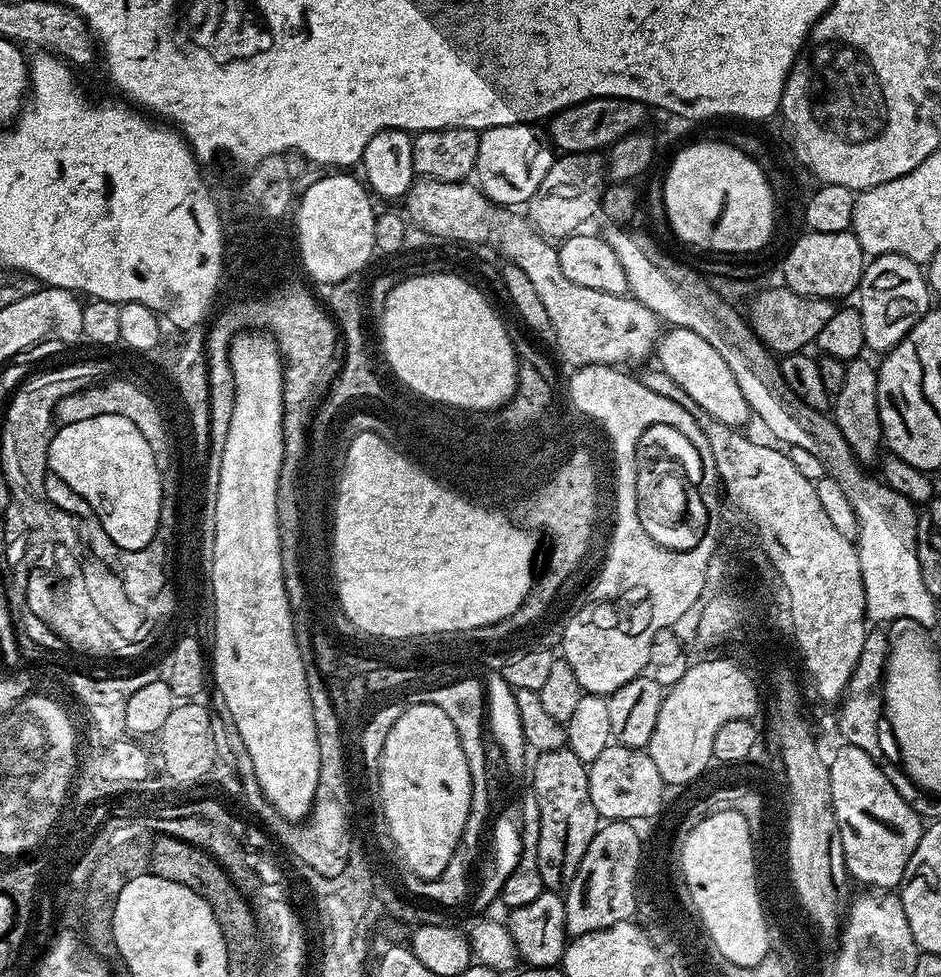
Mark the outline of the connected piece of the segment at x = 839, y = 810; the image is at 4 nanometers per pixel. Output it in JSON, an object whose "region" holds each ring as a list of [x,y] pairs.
{"region":[[[843,746],[836,752],[836,757],[831,757],[828,765],[830,774],[830,790],[832,791],[832,809],[837,820],[837,830],[840,835],[839,851],[844,851],[844,864],[848,872],[860,884],[872,890],[899,889],[906,866],[910,862],[910,854],[920,841],[922,823],[920,816],[908,805],[909,801],[890,782],[890,778],[880,769],[879,763],[872,759],[866,750]]]}

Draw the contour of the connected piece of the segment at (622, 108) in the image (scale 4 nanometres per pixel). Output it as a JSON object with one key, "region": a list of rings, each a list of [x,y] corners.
{"region":[[[595,96],[593,100],[584,100],[581,104],[572,104],[557,112],[547,121],[546,131],[561,153],[600,152],[611,148],[614,142],[626,138],[631,132],[641,131],[648,112],[645,104],[637,100],[627,100],[621,96]]]}

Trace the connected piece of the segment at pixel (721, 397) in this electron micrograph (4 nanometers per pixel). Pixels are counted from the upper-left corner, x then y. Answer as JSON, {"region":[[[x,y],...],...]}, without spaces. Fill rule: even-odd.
{"region":[[[669,327],[661,335],[654,356],[660,359],[659,367],[685,391],[693,405],[712,415],[718,422],[739,429],[745,427],[744,423],[750,419],[746,398],[742,396],[742,390],[725,359],[714,350],[714,346],[710,346],[710,342],[706,342],[706,338],[694,334],[694,330]]]}

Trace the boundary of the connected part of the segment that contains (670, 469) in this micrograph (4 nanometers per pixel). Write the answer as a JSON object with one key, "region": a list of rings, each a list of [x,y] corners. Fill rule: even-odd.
{"region":[[[689,451],[684,460],[648,460],[641,465],[637,473],[637,512],[648,535],[657,539],[663,547],[669,550],[689,550],[703,541],[706,523],[712,520],[714,513],[702,508],[704,492],[706,492],[706,466],[704,460],[698,458],[698,453]]]}

